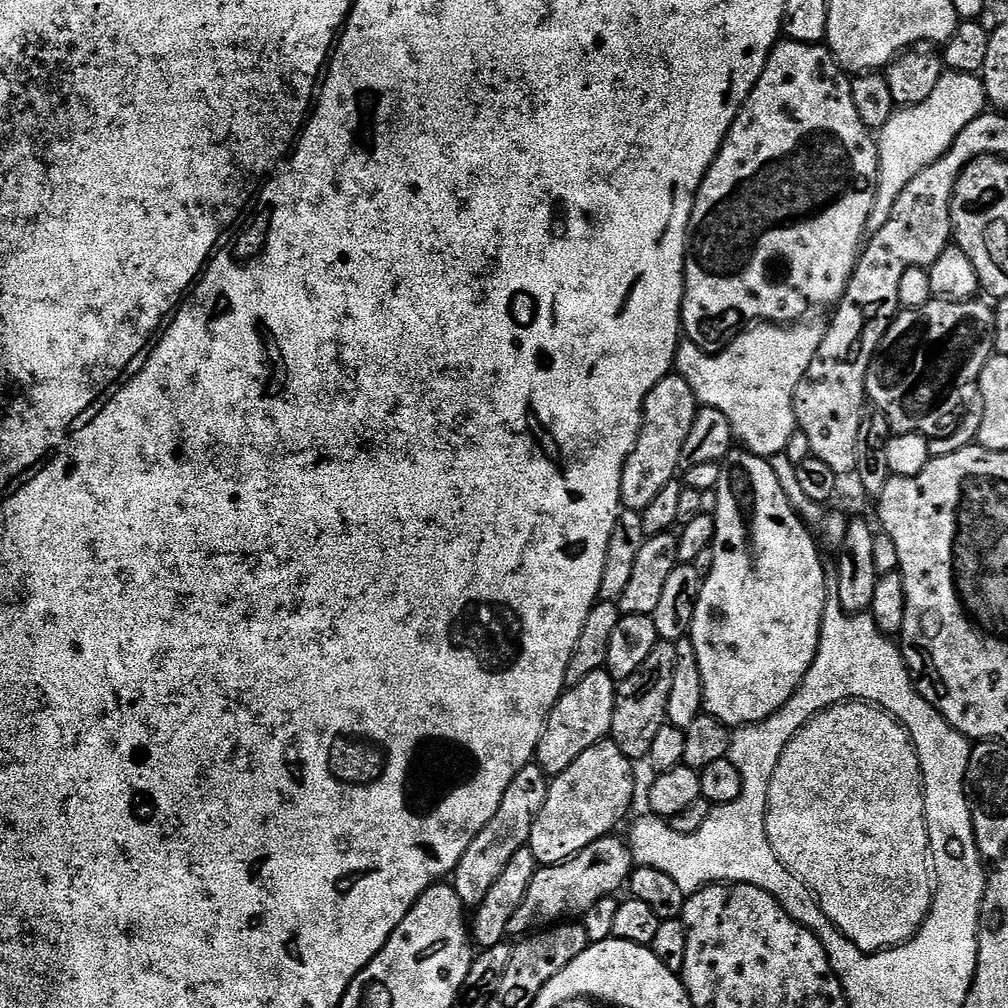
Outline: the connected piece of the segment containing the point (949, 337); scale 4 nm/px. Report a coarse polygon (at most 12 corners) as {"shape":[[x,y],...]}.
{"shape":[[993,305],[896,313],[868,367],[895,435],[956,427],[994,355]]}

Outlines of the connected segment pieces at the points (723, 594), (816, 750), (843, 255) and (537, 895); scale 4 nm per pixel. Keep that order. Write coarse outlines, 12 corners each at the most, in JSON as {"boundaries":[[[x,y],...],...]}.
{"boundaries":[[[763,456],[720,464],[690,639],[704,712],[760,724],[828,576]],[[835,704],[770,778],[774,854],[863,952],[934,895],[924,775]],[[784,38],[696,191],[682,332],[840,303],[880,149]],[[616,834],[537,867],[508,936],[583,918],[634,867]]]}

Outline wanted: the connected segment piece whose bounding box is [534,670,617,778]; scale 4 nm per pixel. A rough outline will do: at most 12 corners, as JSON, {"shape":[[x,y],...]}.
{"shape":[[601,670],[565,690],[534,757],[562,774],[609,739],[616,685]]}

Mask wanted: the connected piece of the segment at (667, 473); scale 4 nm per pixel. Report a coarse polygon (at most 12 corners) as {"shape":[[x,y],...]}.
{"shape":[[670,374],[650,390],[620,503],[643,512],[681,471],[696,396]]}

